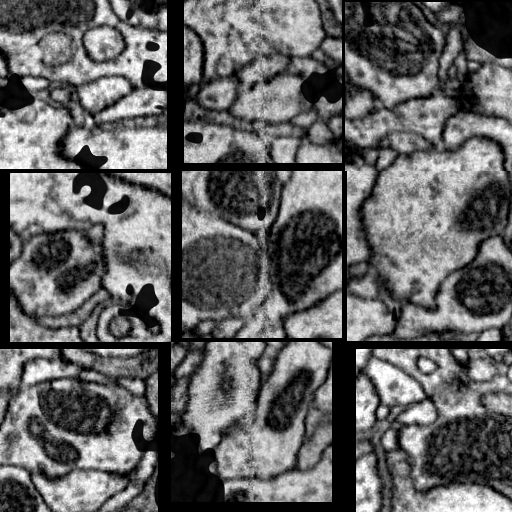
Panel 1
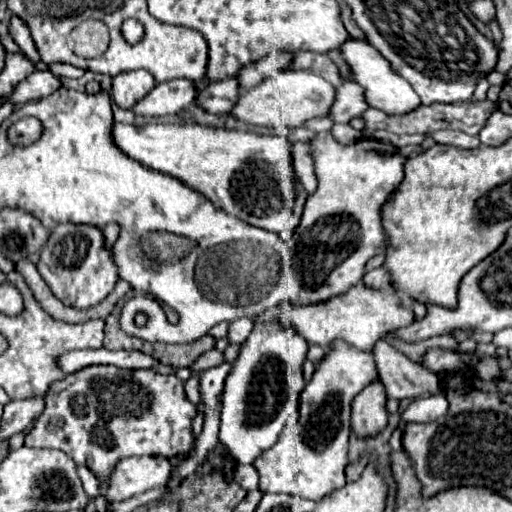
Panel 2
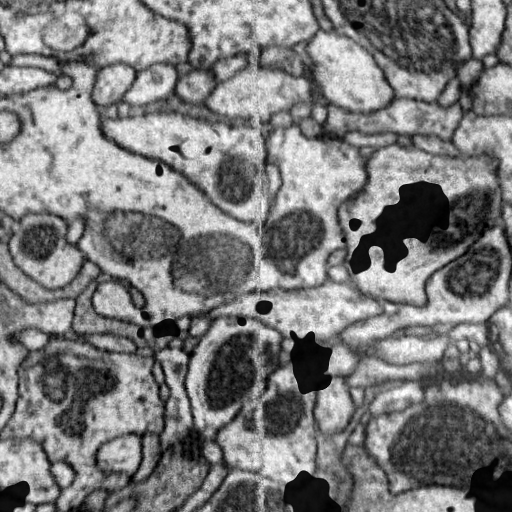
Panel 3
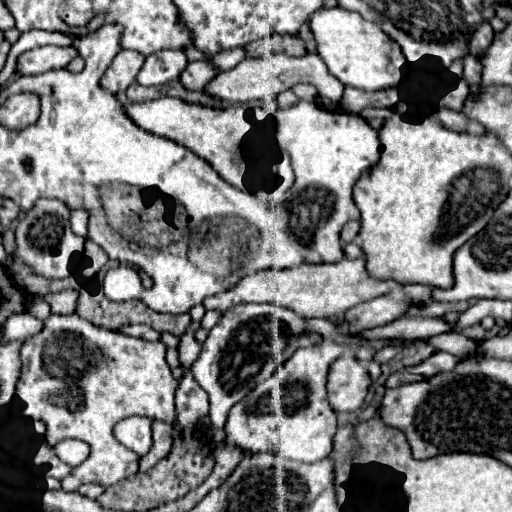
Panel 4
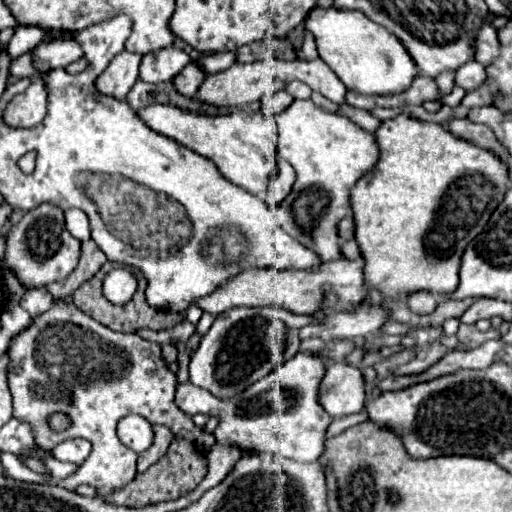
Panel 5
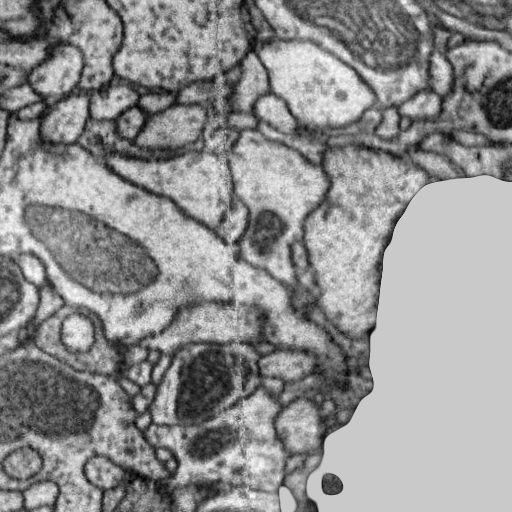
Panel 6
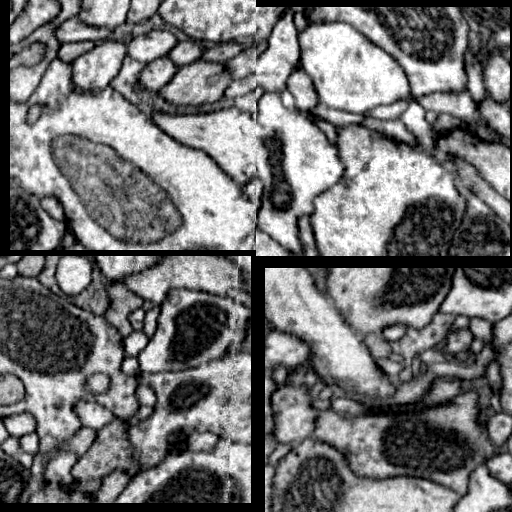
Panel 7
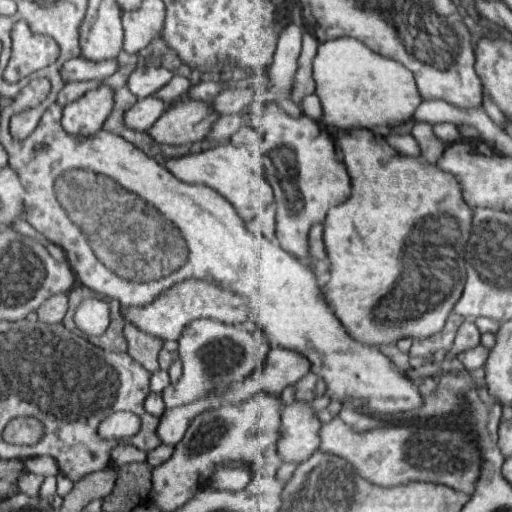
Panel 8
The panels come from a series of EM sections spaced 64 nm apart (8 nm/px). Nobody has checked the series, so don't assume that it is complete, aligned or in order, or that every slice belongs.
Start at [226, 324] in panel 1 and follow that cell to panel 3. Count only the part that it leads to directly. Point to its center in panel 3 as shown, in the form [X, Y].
[199, 327]

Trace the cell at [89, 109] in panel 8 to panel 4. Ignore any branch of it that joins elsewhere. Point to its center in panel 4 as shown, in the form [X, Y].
[121, 75]

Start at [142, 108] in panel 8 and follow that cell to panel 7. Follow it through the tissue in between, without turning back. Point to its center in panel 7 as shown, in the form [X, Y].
[156, 75]

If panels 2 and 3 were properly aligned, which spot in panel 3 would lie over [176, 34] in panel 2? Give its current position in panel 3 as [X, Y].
[164, 21]

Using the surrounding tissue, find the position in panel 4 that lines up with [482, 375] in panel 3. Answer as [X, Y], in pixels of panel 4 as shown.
[510, 346]

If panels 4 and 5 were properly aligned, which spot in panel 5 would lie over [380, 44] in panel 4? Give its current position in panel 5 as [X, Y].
[382, 45]

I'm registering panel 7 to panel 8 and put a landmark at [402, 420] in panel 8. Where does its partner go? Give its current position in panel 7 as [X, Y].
[388, 413]

